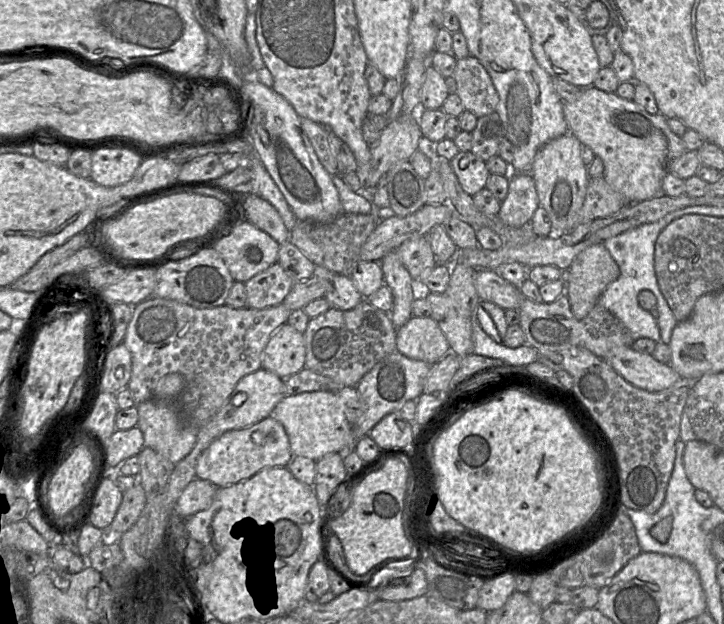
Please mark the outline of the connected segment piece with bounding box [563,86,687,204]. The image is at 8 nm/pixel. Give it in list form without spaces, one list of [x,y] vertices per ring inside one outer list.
[[[595,87],[585,88],[581,96],[574,102],[563,102],[564,118],[568,125],[568,130],[573,134],[584,146],[588,146],[596,156],[599,156],[604,163],[603,177],[608,185],[615,191],[622,194],[627,203],[635,204],[645,200],[652,199],[662,193],[662,181],[664,177],[670,172],[670,166],[674,160],[684,154],[687,149],[682,138],[671,131],[667,124],[667,118],[660,113],[650,114],[642,106],[635,103],[633,100],[626,100],[617,96],[616,93],[607,93]]]

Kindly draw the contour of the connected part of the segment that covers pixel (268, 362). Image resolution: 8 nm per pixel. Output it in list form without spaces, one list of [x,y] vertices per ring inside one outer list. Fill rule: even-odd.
[[[288,323],[270,337],[262,353],[262,368],[286,379],[305,367],[306,347],[303,333]]]

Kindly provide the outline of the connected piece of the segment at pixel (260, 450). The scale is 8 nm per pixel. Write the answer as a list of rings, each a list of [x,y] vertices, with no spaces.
[[[268,416],[249,427],[226,431],[215,439],[197,460],[196,478],[207,480],[216,487],[231,486],[266,467],[287,466],[293,457],[283,425]]]

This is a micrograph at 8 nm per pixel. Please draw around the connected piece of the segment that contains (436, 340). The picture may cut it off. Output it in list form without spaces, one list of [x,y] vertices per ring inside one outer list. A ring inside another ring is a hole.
[[[412,316],[396,331],[397,350],[404,356],[435,364],[450,352],[449,343],[432,317]]]

